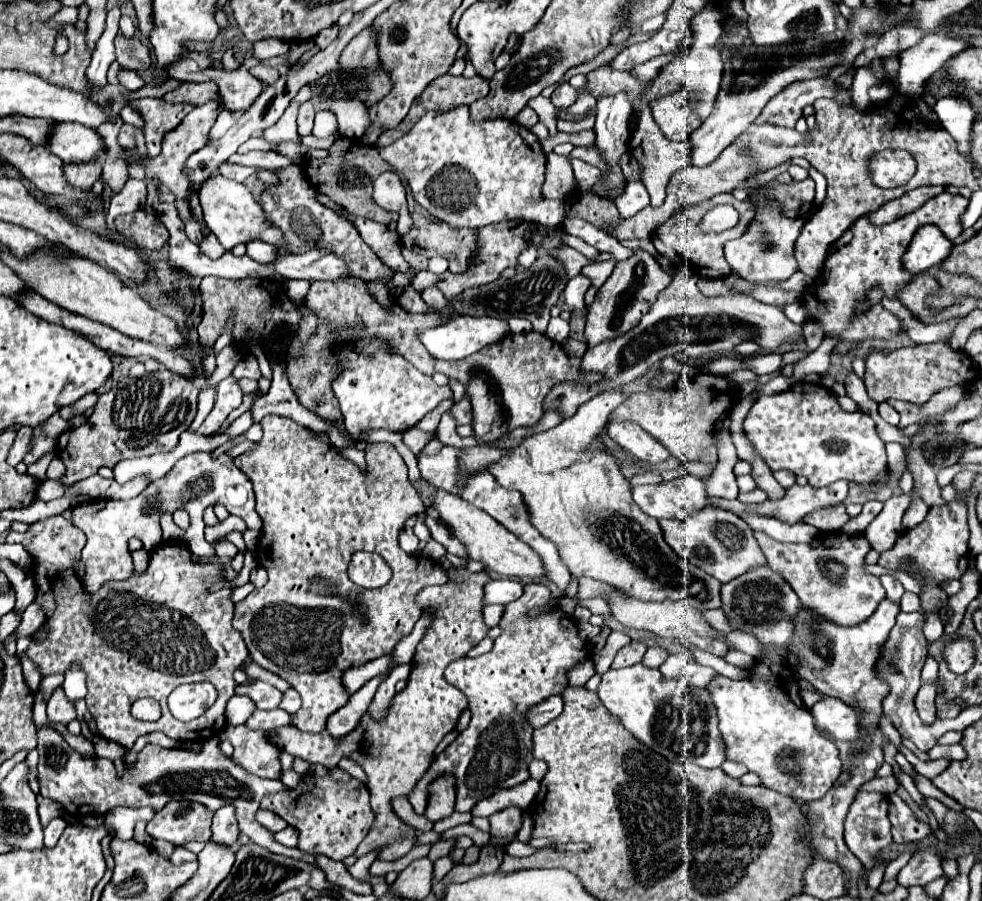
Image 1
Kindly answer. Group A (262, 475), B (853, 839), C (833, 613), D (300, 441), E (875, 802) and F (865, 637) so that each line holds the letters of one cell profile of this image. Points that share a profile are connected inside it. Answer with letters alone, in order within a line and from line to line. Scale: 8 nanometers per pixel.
A D
B E
C
F

